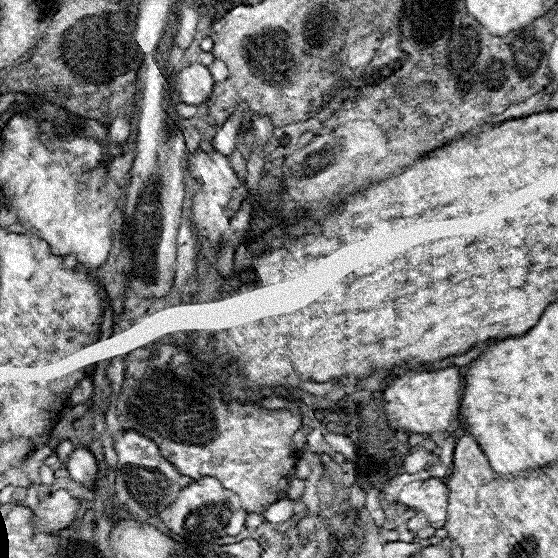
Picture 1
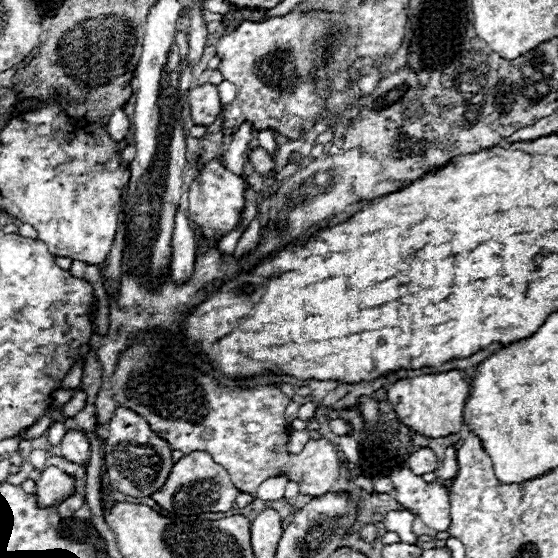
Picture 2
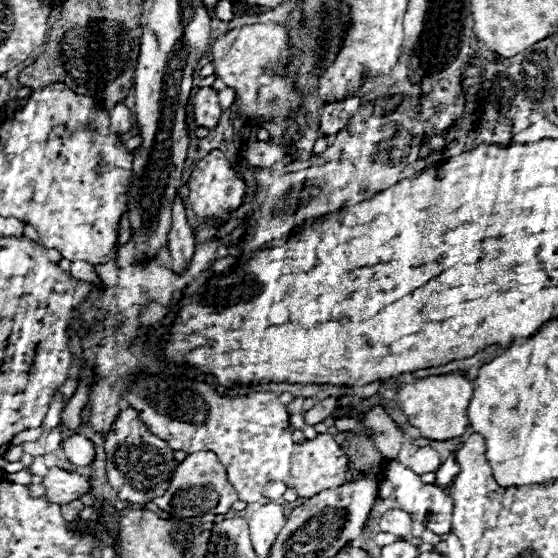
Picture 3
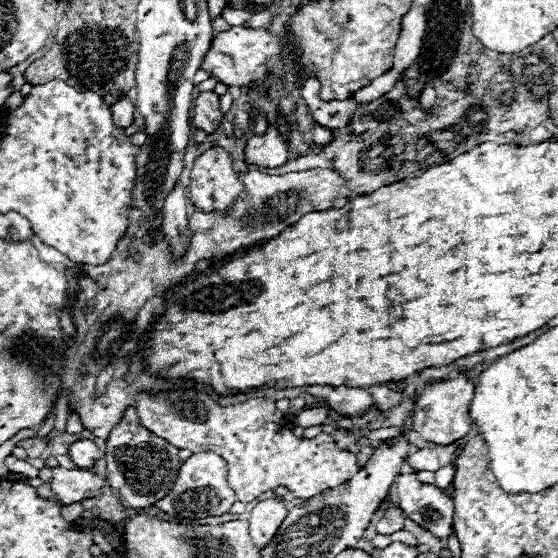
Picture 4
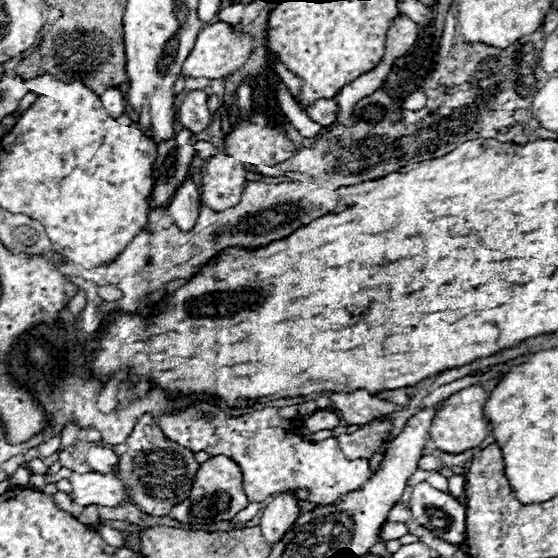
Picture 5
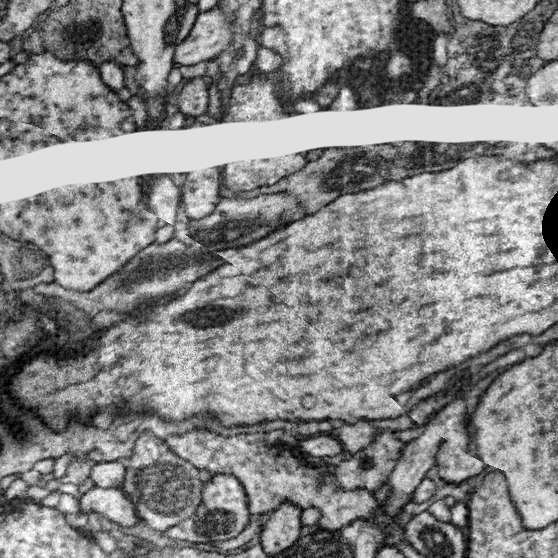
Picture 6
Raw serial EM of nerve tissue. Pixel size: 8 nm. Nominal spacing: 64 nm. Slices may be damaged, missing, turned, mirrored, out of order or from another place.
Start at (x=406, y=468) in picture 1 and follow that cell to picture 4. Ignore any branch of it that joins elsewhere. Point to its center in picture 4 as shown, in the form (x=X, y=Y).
(x=425, y=460)

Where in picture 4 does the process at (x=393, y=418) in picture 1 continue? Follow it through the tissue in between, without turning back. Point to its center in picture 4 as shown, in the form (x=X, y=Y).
(x=442, y=417)

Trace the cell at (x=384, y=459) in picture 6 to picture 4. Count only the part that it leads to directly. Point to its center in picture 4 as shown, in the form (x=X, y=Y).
(x=344, y=439)

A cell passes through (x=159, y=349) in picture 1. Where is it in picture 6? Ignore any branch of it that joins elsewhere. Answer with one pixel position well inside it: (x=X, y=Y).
(x=267, y=475)

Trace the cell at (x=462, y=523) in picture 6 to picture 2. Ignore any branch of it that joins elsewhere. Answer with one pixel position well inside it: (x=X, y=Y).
(x=449, y=468)

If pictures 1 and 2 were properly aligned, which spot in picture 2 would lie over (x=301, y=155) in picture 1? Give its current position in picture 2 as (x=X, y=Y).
(x=309, y=174)

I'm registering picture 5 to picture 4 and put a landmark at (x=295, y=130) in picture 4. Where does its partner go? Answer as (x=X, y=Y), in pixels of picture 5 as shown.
(x=282, y=126)

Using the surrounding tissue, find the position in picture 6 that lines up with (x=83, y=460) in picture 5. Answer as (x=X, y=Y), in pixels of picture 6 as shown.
(x=83, y=473)

